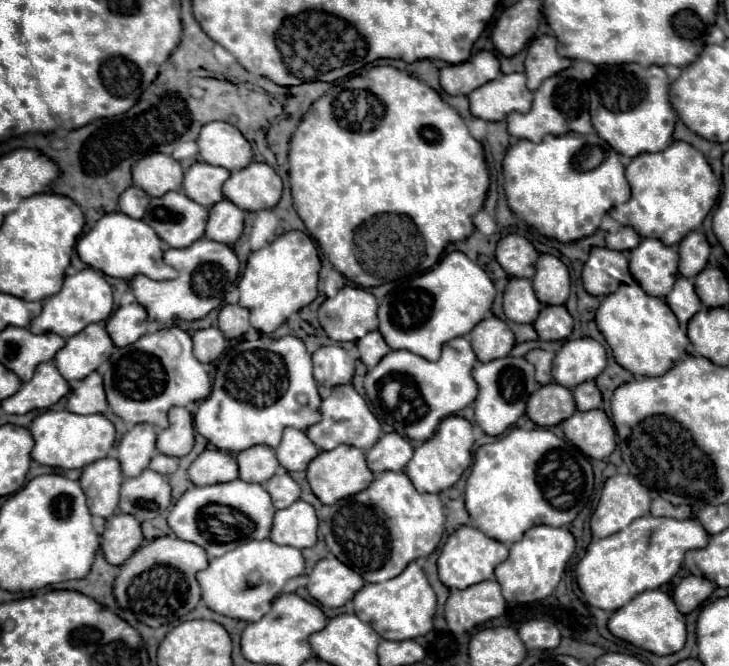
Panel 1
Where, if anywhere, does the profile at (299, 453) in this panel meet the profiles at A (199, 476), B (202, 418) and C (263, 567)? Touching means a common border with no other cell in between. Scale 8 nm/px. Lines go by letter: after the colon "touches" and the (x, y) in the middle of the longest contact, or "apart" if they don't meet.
A: apart
B: touches (284, 429)
C: apart

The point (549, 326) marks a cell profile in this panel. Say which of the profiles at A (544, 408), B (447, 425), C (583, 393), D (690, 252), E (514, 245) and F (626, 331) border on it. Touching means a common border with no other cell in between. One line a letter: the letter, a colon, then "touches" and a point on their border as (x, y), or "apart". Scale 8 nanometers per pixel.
A: apart
B: apart
C: apart
D: apart
E: apart
F: apart

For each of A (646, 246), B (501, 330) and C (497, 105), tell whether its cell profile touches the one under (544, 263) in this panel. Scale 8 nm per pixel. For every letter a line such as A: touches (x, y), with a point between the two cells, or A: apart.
A: apart
B: apart
C: apart

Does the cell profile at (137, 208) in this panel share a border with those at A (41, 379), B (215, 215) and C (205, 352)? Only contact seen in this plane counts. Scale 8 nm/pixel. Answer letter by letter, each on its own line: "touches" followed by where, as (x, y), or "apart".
A: apart
B: apart
C: apart

